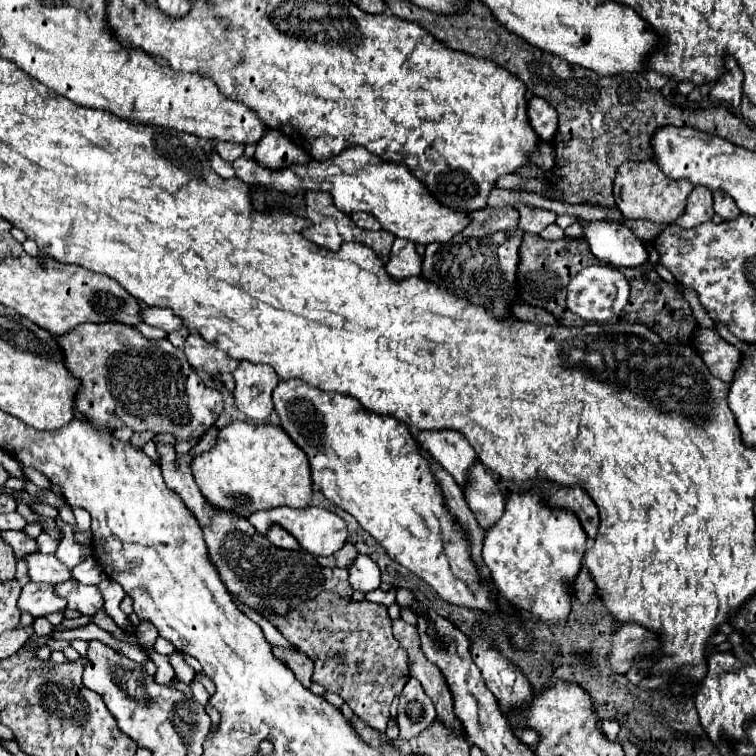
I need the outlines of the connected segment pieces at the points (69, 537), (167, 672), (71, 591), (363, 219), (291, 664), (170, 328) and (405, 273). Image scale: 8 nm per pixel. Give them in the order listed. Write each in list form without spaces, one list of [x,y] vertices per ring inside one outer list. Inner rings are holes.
[[[60,516],[55,518],[57,526],[62,531],[62,539],[60,540],[55,556],[68,568],[78,565],[84,556],[93,555],[93,549],[84,548],[74,540],[72,528],[69,524],[63,522]]]
[[[146,650],[146,652],[154,660],[154,664],[158,666],[158,684],[170,684],[174,678],[174,668],[170,666],[170,660],[166,656],[156,654],[154,650]]]
[[[76,580],[54,584],[54,592],[56,596],[68,600],[68,608],[78,610],[80,614],[86,614],[86,616],[94,616],[104,604],[98,586],[86,586]]]
[[[356,212],[356,214],[352,214],[352,220],[354,220],[354,224],[356,224],[358,228],[362,228],[362,230],[380,230],[380,224],[378,224],[376,218],[370,216],[370,214]]]
[[[280,650],[280,658],[296,674],[296,678],[300,680],[300,684],[304,684],[306,688],[310,688],[310,684],[312,684],[312,672],[314,672],[312,660],[308,660],[308,656],[304,656],[298,650]]]
[[[148,306],[148,308],[142,310],[142,318],[144,318],[146,324],[156,326],[156,328],[162,328],[162,330],[166,330],[168,334],[184,328],[184,322],[180,320],[180,316],[176,316],[176,314],[174,314],[172,310],[168,310],[168,308],[150,308],[150,306]]]
[[[396,238],[394,246],[392,246],[390,260],[386,264],[386,272],[394,280],[406,280],[412,276],[420,276],[420,264],[422,264],[422,258],[416,252],[414,244],[408,240]]]

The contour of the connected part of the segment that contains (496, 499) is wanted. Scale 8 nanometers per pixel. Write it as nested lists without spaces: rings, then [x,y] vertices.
[[[482,464],[472,468],[470,484],[464,488],[464,496],[472,514],[484,528],[492,528],[492,524],[496,524],[504,514],[504,496]]]

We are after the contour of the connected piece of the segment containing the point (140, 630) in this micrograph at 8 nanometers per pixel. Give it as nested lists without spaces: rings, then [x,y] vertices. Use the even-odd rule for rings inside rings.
[[[140,622],[140,626],[136,628],[136,636],[138,636],[138,642],[140,642],[144,648],[154,648],[154,642],[156,642],[156,638],[158,638],[158,632],[156,632],[156,626],[154,626],[154,624]]]

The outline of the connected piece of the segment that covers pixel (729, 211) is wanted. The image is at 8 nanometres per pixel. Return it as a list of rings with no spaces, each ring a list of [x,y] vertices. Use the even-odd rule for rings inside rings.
[[[714,192],[714,210],[724,220],[736,220],[736,216],[742,214],[740,208],[736,208],[736,202],[724,192]]]

